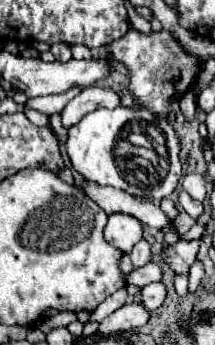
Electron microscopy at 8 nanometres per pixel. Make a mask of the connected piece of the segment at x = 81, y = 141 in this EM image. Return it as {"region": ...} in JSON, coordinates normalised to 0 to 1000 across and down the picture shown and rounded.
{"region":[[[442,316],[312,374],[302,426],[340,490],[405,525],[516,536],[721,588],[786,571],[842,513],[833,397],[805,362],[674,316]]]}

